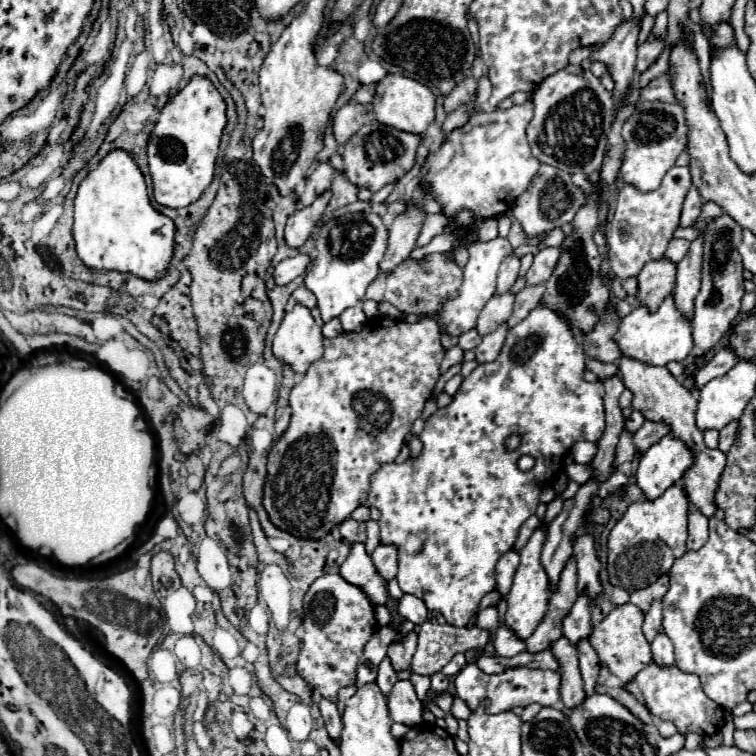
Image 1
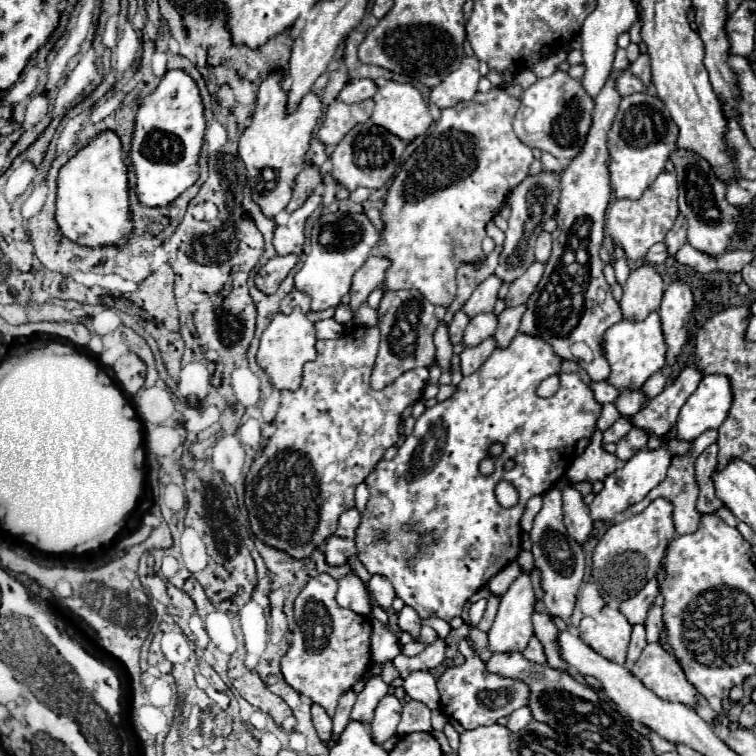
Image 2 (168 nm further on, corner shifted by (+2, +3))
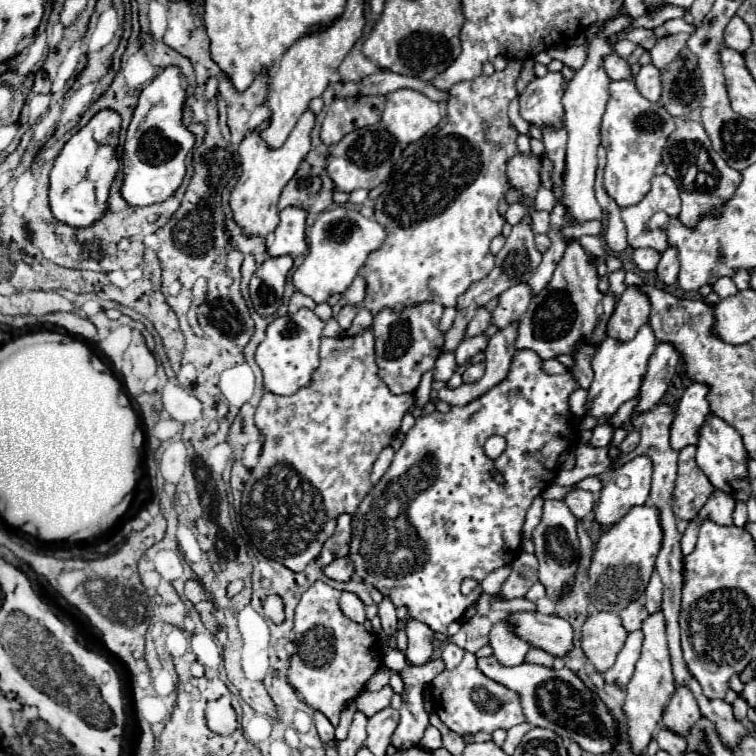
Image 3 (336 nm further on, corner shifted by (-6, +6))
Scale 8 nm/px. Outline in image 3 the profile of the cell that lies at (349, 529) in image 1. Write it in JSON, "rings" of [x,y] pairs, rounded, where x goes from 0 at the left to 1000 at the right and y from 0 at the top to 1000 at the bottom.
{"rings":[[[452,737],[447,742],[439,742],[431,753],[429,761],[442,766],[442,769],[463,769],[463,763],[468,761],[468,747],[463,747],[460,737]]]}

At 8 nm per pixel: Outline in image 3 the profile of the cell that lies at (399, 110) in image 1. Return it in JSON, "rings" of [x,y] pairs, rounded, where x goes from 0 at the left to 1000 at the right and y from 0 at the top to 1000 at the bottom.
{"rings":[[[526,118],[511,126],[505,165],[526,189],[548,189],[582,163],[582,142],[561,123]]]}

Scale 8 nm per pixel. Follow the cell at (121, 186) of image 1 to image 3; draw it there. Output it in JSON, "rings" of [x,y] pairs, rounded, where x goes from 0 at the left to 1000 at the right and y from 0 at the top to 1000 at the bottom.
{"rings":[[[135,144],[85,189],[66,226],[66,253],[63,253],[66,276],[77,292],[93,300],[114,300],[122,298],[140,279],[143,250],[156,226],[156,210],[153,210],[156,173],[159,173],[159,152],[148,144]]]}

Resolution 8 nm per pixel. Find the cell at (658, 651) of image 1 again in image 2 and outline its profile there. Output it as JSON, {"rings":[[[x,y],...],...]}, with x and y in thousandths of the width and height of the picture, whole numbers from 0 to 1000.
{"rings":[[[865,799],[865,804],[860,804],[852,828],[854,828],[854,847],[860,852],[873,849],[873,839],[876,839],[876,831],[878,831],[878,825],[876,825],[876,804],[873,802]]]}

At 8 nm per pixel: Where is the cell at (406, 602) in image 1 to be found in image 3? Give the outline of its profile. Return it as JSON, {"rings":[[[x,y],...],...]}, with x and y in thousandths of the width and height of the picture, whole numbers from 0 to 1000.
{"rings":[[[540,821],[537,837],[540,837],[540,858],[534,864],[537,874],[542,880],[561,880],[563,874],[569,874],[574,837],[569,837],[569,832],[563,832],[563,827],[553,821]]]}

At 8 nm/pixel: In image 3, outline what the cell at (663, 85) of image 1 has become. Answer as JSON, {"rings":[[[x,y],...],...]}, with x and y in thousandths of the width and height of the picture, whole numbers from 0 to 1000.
{"rings":[[[812,67],[799,73],[796,86],[799,86],[802,97],[807,99],[807,104],[831,104],[833,102],[833,89],[828,86],[828,78],[815,73]]]}

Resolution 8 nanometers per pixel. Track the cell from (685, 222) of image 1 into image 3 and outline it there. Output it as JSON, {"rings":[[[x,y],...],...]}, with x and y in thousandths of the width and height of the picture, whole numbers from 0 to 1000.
{"rings":[[[884,327],[884,329],[876,335],[876,343],[873,343],[870,353],[868,353],[868,361],[870,361],[870,366],[873,366],[881,377],[892,377],[892,374],[894,374],[894,366],[897,366],[897,340],[894,340],[892,329]]]}

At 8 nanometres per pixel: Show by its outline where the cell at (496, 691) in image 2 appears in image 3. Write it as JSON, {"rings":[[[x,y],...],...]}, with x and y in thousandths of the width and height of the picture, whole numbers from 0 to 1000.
{"rings":[[[616,864],[611,877],[601,885],[587,885],[582,893],[571,901],[571,925],[574,925],[574,940],[582,948],[582,954],[608,975],[627,972],[632,967],[653,970],[656,964],[675,964],[680,959],[693,956],[690,933],[685,927],[685,919],[667,906],[646,898],[632,882],[630,882],[630,866]]]}

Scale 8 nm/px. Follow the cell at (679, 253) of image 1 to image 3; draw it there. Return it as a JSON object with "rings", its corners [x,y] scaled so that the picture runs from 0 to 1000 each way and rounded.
{"rings":[[[839,329],[836,345],[847,358],[865,358],[873,345],[873,335],[865,329]]]}

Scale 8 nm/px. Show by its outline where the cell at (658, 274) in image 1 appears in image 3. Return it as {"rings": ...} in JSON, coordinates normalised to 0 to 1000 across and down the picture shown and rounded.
{"rings":[[[828,380],[804,425],[804,443],[817,454],[833,451],[860,417],[860,401],[844,380]]]}

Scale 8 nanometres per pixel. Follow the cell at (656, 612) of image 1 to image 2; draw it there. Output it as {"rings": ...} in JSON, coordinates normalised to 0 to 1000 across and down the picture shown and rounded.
{"rings":[[[841,825],[839,833],[836,833],[836,847],[833,847],[833,857],[831,857],[831,881],[839,878],[839,873],[844,873],[847,862],[852,860],[854,854],[854,831],[852,825]]]}

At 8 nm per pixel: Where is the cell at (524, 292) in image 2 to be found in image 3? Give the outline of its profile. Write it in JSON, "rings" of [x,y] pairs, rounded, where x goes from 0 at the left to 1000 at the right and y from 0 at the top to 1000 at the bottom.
{"rings":[[[696,374],[675,380],[669,388],[659,393],[659,403],[651,411],[651,430],[656,430],[659,435],[667,435],[677,427],[685,427],[696,414],[701,396],[704,396],[704,388]]]}

